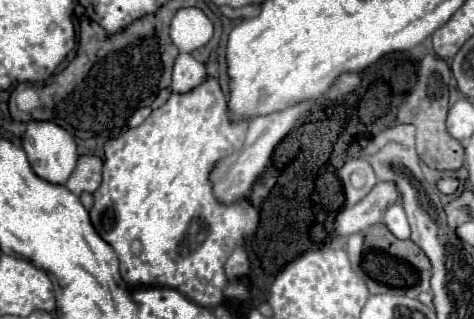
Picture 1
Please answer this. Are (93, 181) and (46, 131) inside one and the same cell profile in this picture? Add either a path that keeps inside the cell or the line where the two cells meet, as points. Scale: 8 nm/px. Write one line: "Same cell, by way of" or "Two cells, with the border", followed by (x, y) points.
Two cells, with the border (66, 185), (66, 182), (68, 181), (70, 174), (72, 174), (74, 168), (76, 167), (77, 159), (79, 158), (79, 155), (81, 153)

